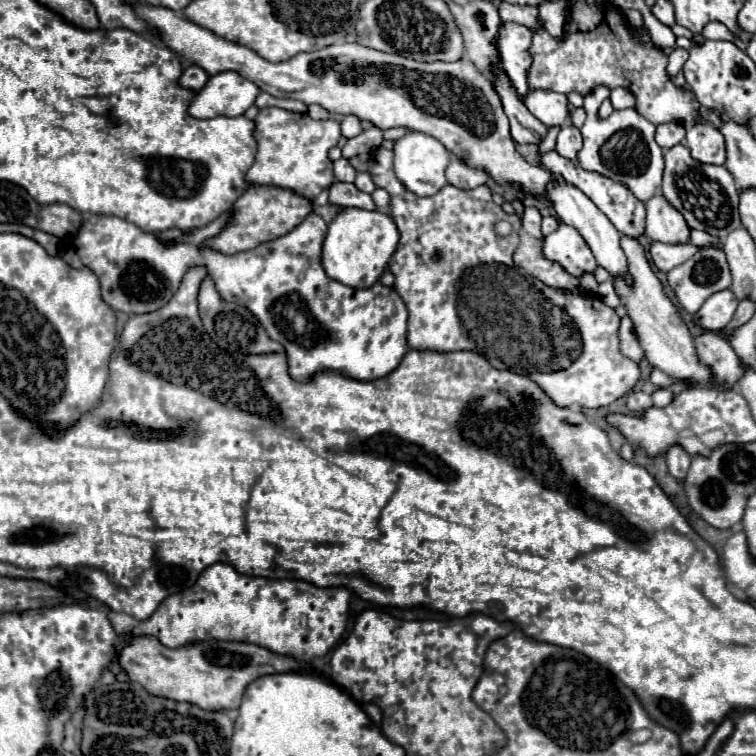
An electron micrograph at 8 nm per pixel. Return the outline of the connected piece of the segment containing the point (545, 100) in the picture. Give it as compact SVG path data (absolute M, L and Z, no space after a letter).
M530 90L524 96L526 108L546 126L564 126L568 118L568 98L550 90Z

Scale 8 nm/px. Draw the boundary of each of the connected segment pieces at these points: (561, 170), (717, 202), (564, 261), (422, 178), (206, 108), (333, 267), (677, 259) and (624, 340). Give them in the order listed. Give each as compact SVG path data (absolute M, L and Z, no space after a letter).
M550 150L550 152L542 154L540 160L542 160L542 166L548 168L554 176L560 176L560 178L564 178L568 184L580 188L580 190L608 216L608 220L616 226L616 230L618 230L622 236L640 238L640 236L644 234L644 230L646 230L646 210L644 210L644 202L640 202L624 184L614 182L614 180L610 180L610 178L604 178L602 174L582 170L582 168L580 168L578 164L574 164L572 160L562 158L556 150Z
M676 144L664 154L664 180L662 194L664 198L686 218L688 226L694 230L704 230L712 236L726 238L732 230L740 228L740 190L732 174L724 166L702 164L690 156L690 150L682 144Z
M560 222L556 232L544 238L542 256L550 262L560 264L568 274L576 278L582 278L586 272L594 274L596 270L596 260L584 238L564 222Z
M408 132L406 136L402 136L400 140L394 142L392 150L394 150L394 174L404 184L406 190L410 190L418 196L432 196L442 186L446 186L444 170L450 162L450 154L436 138L432 138L428 134Z
M236 72L210 76L206 86L196 92L188 114L200 120L216 116L240 116L256 100L260 88Z
M344 208L328 228L328 236L322 246L322 268L324 272L356 290L374 286L382 272L388 266L396 246L398 246L398 228L390 216L382 212L368 212L360 208Z
M654 242L650 246L650 260L654 262L654 266L662 272L672 270L674 266L686 262L688 258L692 258L692 254L700 250L698 246L692 244L684 244L684 246L664 246L662 242Z
M628 316L622 318L622 324L620 324L620 350L624 356L628 356L634 362L640 362L644 358L644 350L636 336L634 322Z

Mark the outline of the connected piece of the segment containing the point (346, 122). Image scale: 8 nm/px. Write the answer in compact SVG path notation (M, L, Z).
M344 116L342 122L340 122L340 130L345 138L354 138L362 132L360 128L360 120L356 116Z

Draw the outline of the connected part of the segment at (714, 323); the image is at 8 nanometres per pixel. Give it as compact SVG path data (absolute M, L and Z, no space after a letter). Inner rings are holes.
M730 290L716 292L694 314L694 324L708 332L720 332L732 320L736 306L738 302Z

